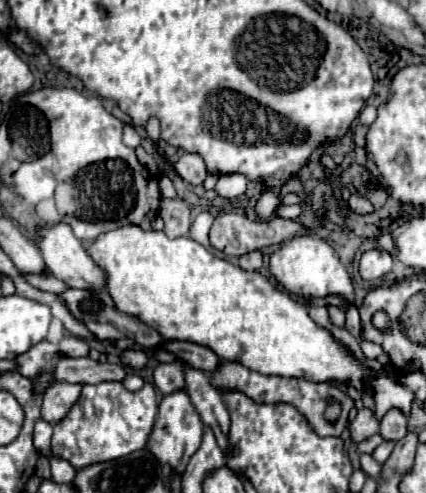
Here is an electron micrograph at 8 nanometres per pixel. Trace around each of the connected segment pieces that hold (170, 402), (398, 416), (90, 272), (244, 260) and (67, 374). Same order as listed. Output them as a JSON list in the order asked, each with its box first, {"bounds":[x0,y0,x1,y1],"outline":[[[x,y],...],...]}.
[{"bounds":[145,391,203,473],"outline":[[[173,391],[169,395],[165,395],[159,403],[159,413],[157,413],[157,419],[155,419],[155,425],[151,429],[151,437],[147,439],[147,445],[145,449],[151,451],[159,461],[161,465],[169,465],[175,473],[183,473],[185,467],[187,467],[187,461],[189,461],[189,445],[191,443],[197,443],[201,445],[201,439],[203,439],[203,421],[199,417],[199,413],[195,411],[195,407],[191,405],[191,399],[185,391]]]},{"bounds":[381,409,407,441],"outline":[[[399,409],[387,411],[381,419],[381,437],[387,441],[399,441],[407,433],[407,417]]]},{"bounds":[37,223,107,289],"outline":[[[59,223],[51,229],[43,229],[37,239],[37,247],[43,253],[45,265],[47,265],[47,269],[51,269],[51,275],[65,281],[69,287],[73,287],[73,289],[105,289],[107,273],[103,273],[103,269],[99,269],[99,265],[95,265],[95,261],[91,261],[91,255],[87,253],[85,245],[73,235],[69,225]]]},{"bounds":[237,251,263,271],"outline":[[[251,251],[251,253],[243,255],[243,257],[239,257],[237,263],[245,271],[257,271],[263,265],[263,255],[261,255],[261,251]]]},{"bounds":[53,357,127,383],"outline":[[[65,357],[55,361],[53,373],[57,381],[67,381],[67,383],[103,383],[103,381],[123,381],[127,377],[127,369],[123,365],[115,363],[101,363],[93,361],[89,357]]]}]

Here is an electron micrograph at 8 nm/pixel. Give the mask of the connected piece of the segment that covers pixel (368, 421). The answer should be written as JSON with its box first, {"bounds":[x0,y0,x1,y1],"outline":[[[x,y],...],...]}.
{"bounds":[351,409,379,443],"outline":[[[359,409],[357,417],[351,421],[351,439],[359,443],[359,441],[369,439],[375,433],[379,433],[379,421],[375,419],[373,411]]]}

